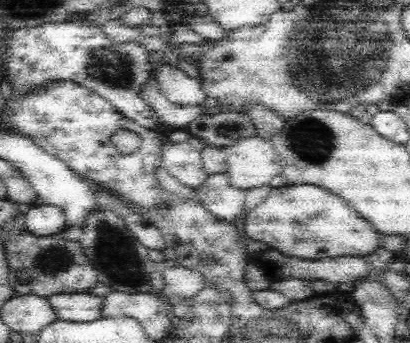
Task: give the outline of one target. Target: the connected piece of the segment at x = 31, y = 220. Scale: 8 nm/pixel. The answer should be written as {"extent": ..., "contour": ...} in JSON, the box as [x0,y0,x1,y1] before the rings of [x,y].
{"extent":[24,204,66,237],"contour":[[[42,204],[31,208],[24,217],[27,231],[37,237],[55,235],[66,229],[65,214],[57,206]]]}

